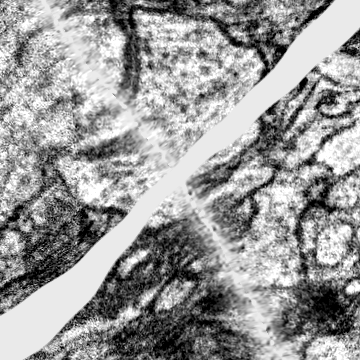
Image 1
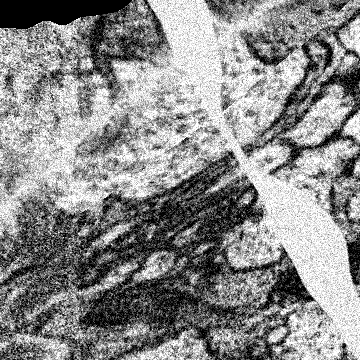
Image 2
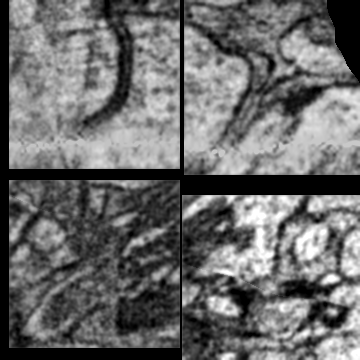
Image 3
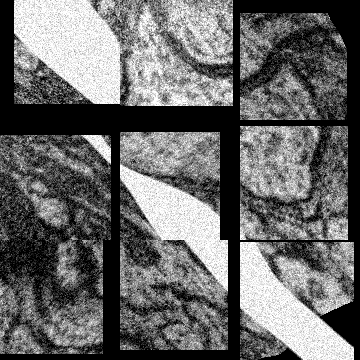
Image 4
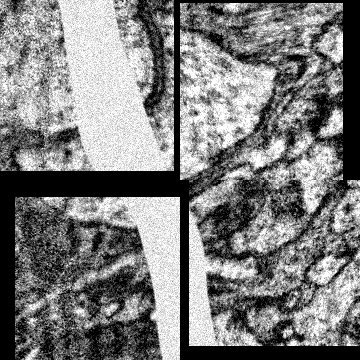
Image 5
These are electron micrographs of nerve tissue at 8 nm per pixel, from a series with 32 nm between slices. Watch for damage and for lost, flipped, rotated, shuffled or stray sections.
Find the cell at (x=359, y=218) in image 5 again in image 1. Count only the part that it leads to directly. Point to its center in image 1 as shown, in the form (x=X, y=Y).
(x=335, y=243)

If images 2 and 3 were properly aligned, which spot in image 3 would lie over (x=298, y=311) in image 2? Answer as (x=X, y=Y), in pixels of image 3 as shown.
(x=326, y=339)

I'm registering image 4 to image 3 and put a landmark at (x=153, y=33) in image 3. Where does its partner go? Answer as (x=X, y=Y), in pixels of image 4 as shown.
(x=289, y=95)

